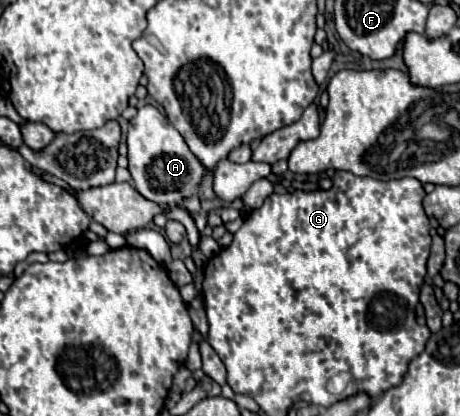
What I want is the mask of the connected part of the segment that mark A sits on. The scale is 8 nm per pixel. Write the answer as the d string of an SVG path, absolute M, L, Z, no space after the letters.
M154 105L140 107L138 115L130 119L126 143L132 187L148 201L158 205L180 205L200 189L200 183L204 179L202 163L198 163L196 155L186 147L186 141L168 121L168 117Z

